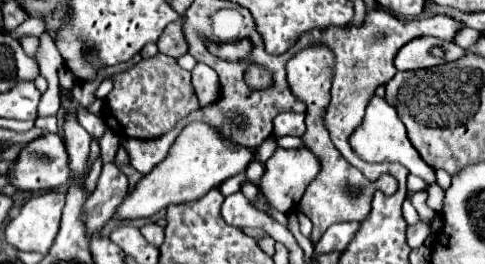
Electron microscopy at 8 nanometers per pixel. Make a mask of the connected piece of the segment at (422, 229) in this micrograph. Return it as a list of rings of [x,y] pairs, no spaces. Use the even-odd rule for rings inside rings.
[[[418,222],[418,224],[414,224],[414,226],[408,226],[408,230],[406,230],[406,242],[408,242],[408,246],[410,248],[420,248],[422,244],[424,244],[424,240],[426,240],[426,224],[422,224],[422,222]]]

